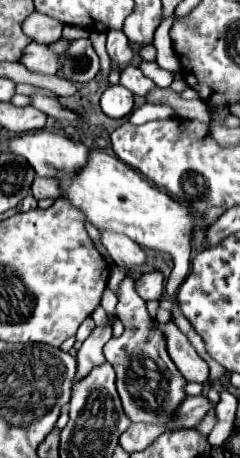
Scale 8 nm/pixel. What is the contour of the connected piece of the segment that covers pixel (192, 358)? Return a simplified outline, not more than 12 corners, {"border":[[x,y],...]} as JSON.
{"border":[[159,324],[167,350],[187,382],[209,378],[207,362],[173,324]]}

